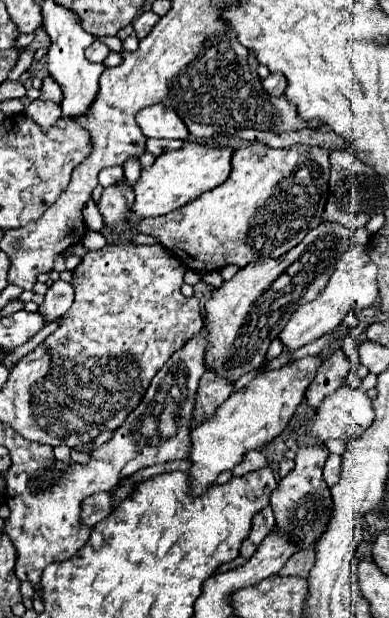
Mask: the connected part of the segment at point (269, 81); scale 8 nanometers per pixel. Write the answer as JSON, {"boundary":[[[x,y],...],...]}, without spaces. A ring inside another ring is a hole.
{"boundary":[[[270,73],[266,79],[262,79],[262,87],[272,95],[272,97],[282,97],[286,89],[286,77],[280,73]]]}

